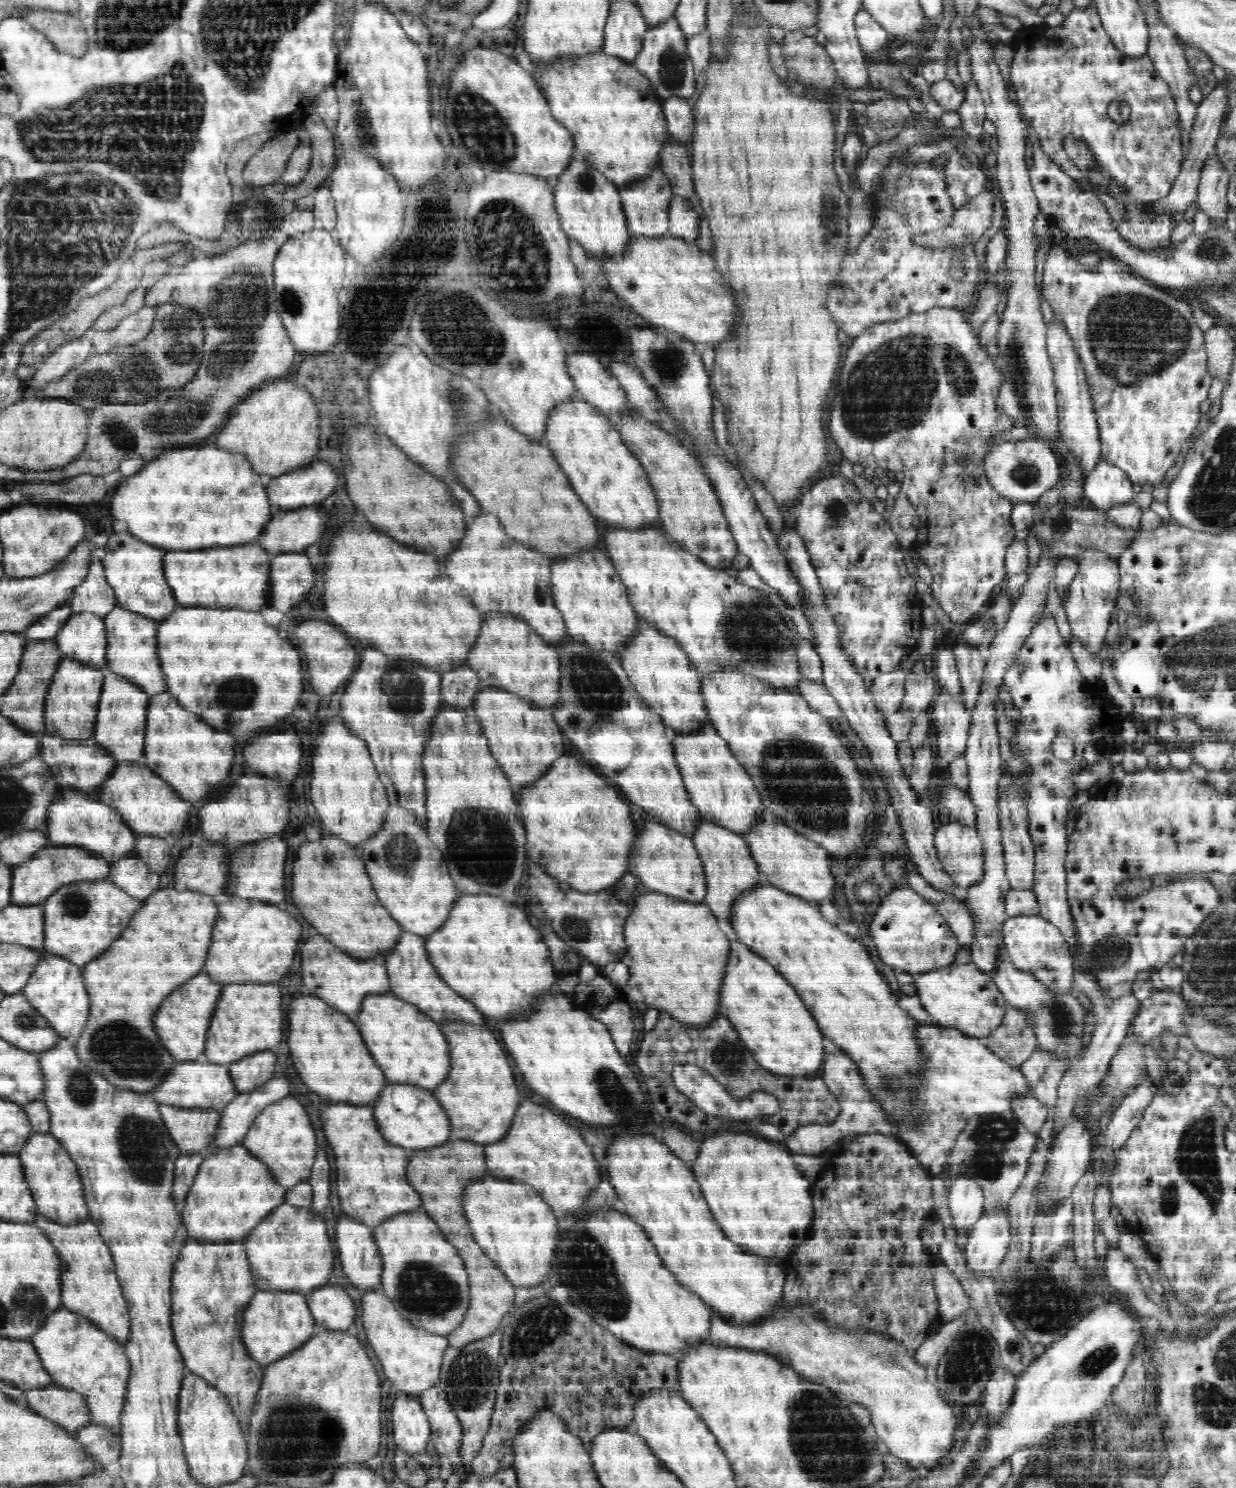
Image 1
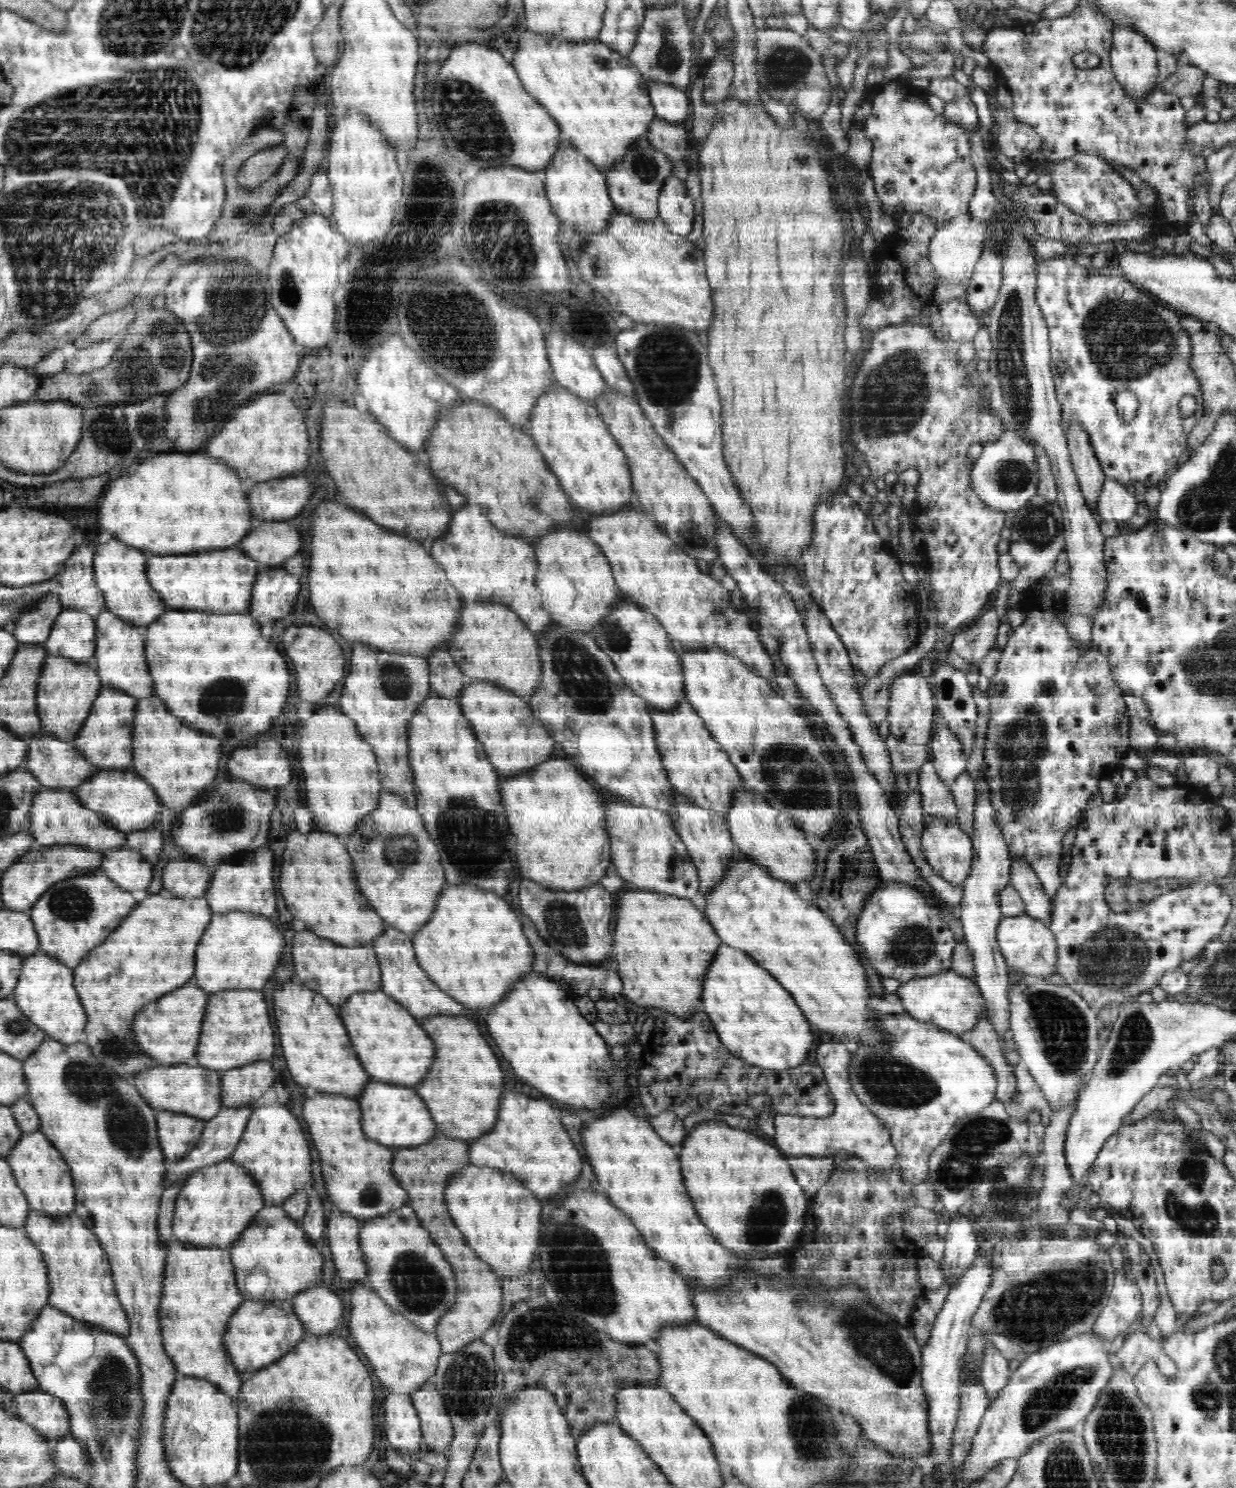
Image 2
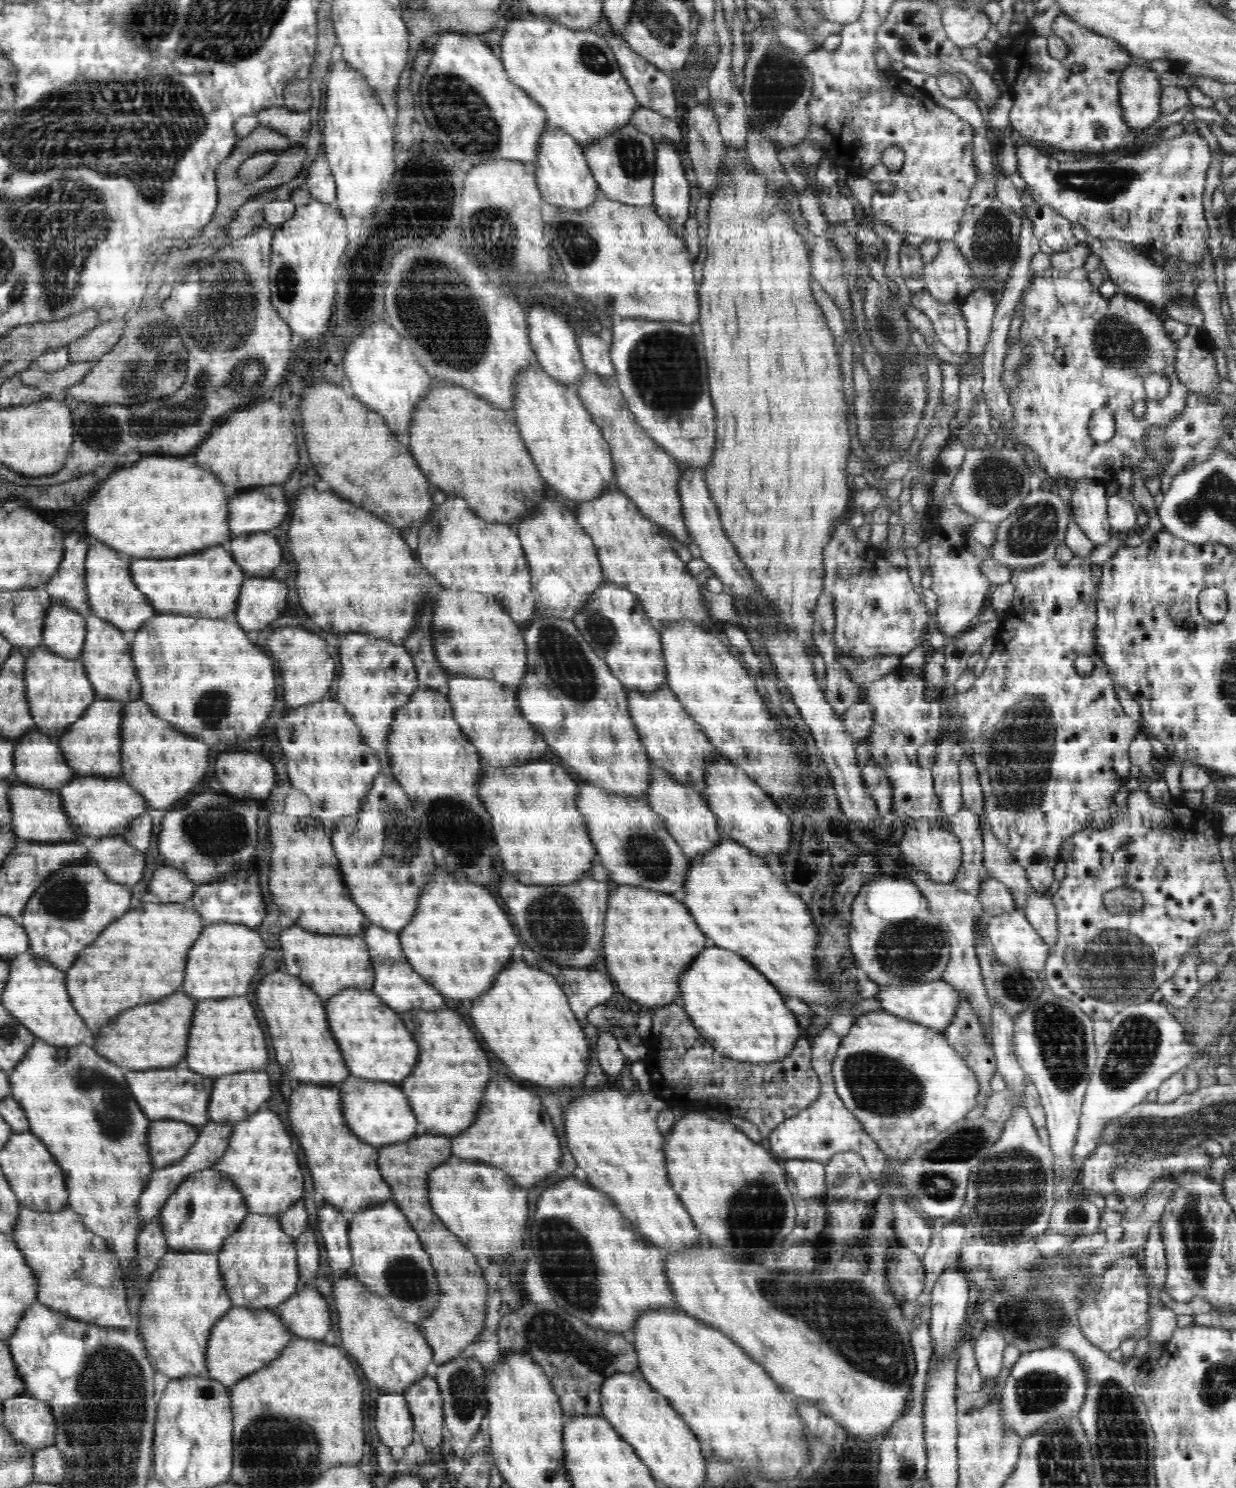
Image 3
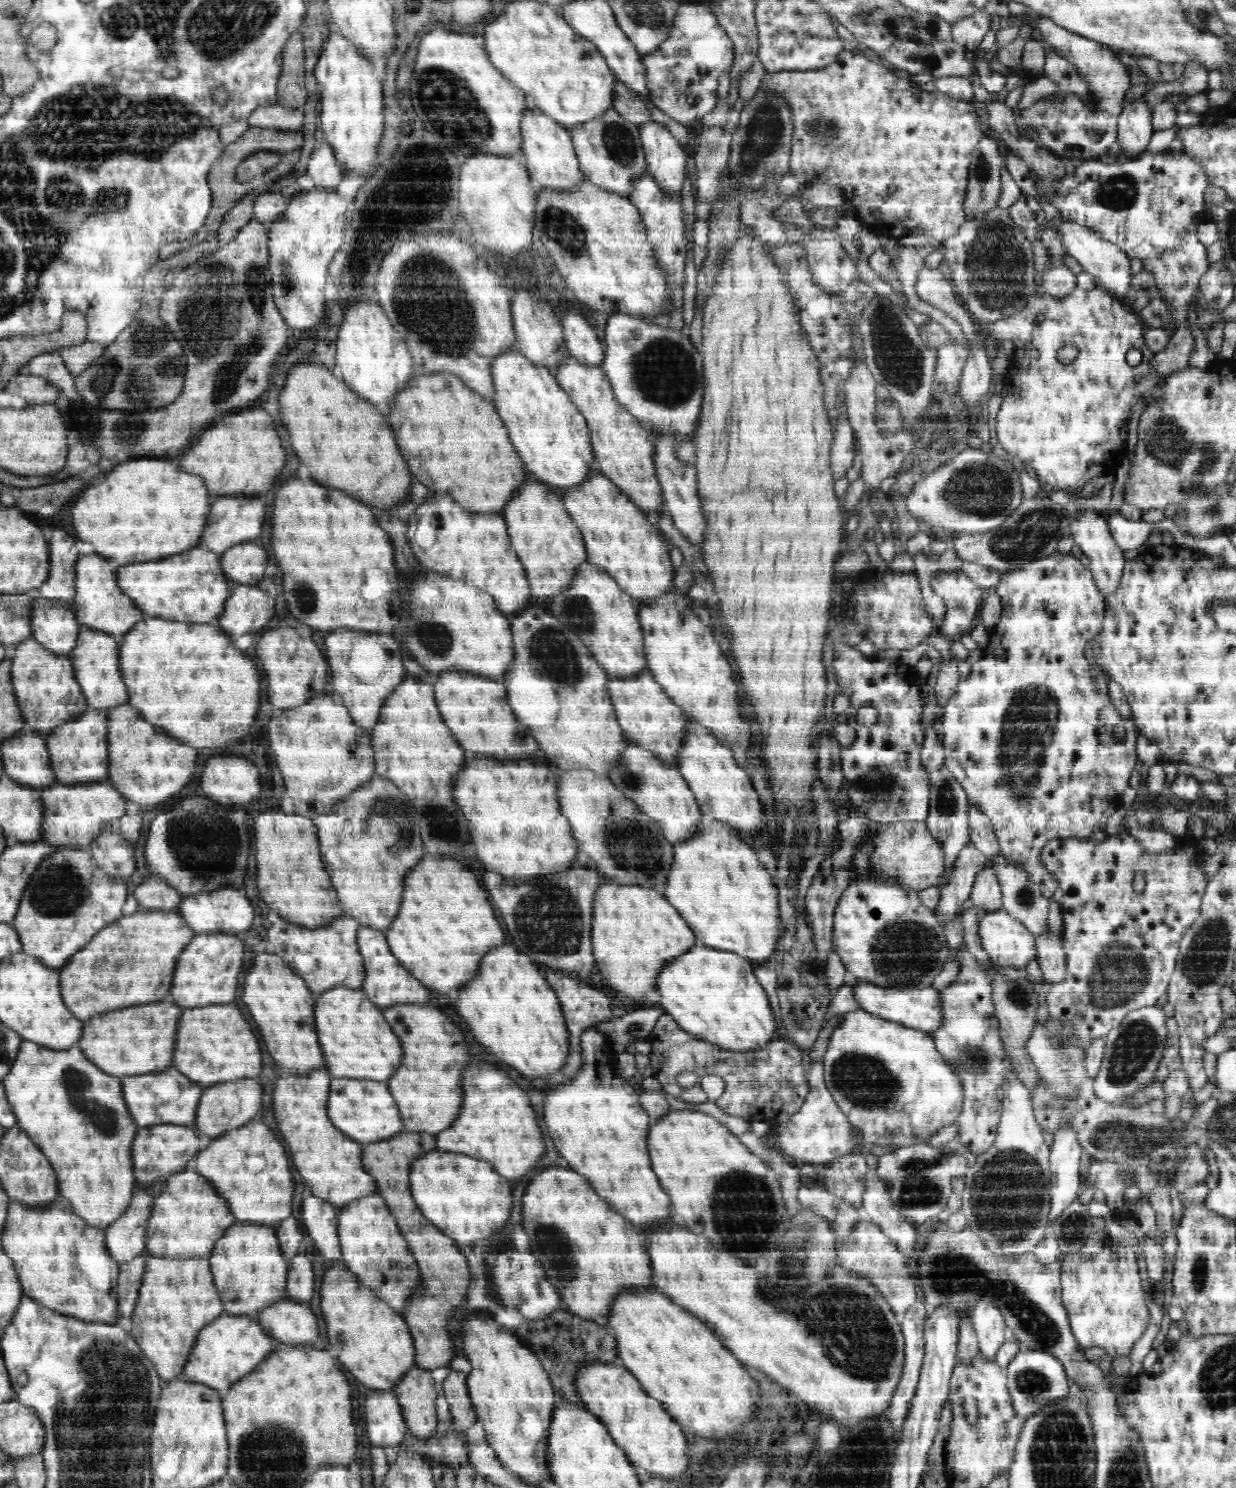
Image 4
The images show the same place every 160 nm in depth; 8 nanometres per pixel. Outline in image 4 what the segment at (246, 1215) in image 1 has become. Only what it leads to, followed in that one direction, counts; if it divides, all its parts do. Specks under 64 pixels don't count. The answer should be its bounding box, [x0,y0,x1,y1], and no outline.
[145,1160,237,1257]

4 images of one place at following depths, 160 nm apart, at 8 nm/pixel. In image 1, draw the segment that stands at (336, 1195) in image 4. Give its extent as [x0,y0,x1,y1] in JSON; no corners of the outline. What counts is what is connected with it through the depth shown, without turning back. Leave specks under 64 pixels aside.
[320,1104,421,1227]

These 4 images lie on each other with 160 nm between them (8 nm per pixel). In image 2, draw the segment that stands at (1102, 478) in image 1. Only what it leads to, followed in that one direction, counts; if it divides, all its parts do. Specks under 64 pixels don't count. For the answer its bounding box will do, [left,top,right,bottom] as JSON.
[1095,477,1138,522]

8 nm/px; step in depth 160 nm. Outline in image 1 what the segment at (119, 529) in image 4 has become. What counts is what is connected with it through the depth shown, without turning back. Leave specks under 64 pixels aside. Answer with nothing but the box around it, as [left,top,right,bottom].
[111,446,270,550]

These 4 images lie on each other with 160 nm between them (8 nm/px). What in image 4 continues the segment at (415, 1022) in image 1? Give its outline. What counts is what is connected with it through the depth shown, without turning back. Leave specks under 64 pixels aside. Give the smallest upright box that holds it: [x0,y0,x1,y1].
[314,985,404,1081]

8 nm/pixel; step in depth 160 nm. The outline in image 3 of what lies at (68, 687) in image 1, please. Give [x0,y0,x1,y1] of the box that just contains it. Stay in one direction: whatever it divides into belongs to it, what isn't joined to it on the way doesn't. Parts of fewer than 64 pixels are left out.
[25,646,97,736]

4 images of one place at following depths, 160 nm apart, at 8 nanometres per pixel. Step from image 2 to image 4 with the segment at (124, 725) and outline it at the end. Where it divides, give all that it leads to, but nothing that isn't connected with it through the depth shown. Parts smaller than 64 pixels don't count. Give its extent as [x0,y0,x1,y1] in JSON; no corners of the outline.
[45,709,109,785]

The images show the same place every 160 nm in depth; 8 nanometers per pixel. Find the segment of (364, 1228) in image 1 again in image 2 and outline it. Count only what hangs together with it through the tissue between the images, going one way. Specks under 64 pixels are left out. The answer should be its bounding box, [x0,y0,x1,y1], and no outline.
[325,1209,368,1285]

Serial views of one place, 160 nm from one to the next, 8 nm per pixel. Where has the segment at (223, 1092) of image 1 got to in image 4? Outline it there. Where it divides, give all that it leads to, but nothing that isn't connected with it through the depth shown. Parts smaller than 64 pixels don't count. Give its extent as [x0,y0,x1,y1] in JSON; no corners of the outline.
[121,1068,204,1129]

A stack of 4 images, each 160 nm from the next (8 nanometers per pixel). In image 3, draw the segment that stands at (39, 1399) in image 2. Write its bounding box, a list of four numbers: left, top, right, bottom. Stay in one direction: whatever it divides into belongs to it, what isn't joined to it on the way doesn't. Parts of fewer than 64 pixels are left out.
[3,1394,56,1449]

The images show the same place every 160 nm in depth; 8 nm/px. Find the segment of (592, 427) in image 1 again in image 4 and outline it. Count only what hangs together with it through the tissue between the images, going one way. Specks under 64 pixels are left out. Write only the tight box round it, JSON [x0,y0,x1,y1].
[490,350,596,489]

